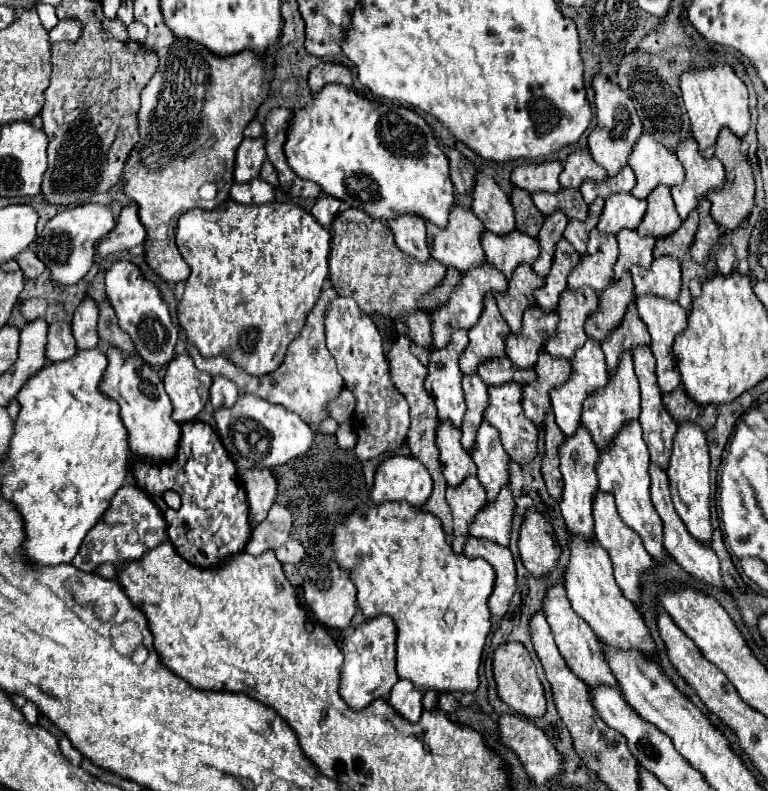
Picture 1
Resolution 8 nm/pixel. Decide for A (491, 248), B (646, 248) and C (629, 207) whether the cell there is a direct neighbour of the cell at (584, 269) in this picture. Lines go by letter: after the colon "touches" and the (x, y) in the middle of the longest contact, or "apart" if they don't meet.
A: apart
B: touches (617, 257)
C: touches (606, 232)

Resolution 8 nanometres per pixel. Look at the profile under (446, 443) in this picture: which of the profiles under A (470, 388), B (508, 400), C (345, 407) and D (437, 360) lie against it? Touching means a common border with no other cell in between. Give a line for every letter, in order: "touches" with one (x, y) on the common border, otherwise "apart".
A: touches (461, 443)
B: apart
C: apart
D: touches (451, 423)

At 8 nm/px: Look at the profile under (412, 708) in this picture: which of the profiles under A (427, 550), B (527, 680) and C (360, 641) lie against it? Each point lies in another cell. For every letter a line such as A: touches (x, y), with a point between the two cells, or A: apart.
A: touches (411, 683)
B: apart
C: touches (391, 689)

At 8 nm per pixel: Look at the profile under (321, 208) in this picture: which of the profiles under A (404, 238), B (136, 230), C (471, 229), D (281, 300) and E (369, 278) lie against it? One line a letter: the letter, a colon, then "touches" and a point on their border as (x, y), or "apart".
A: apart
B: apart
C: apart
D: touches (319, 222)
E: touches (336, 217)

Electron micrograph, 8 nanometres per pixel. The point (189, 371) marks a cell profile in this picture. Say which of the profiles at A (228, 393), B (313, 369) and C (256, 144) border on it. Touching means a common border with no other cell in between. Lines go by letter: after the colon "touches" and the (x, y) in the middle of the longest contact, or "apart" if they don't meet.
A: touches (209, 388)
B: touches (197, 367)
C: apart

